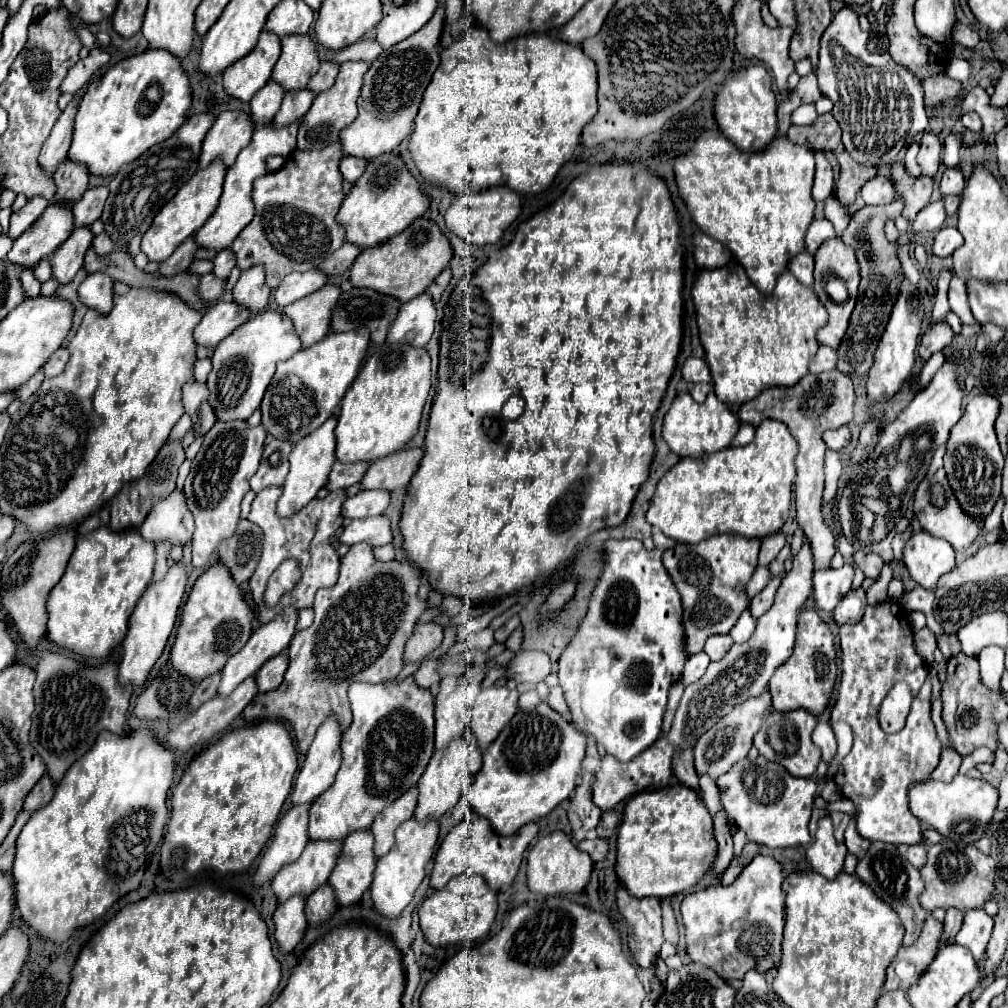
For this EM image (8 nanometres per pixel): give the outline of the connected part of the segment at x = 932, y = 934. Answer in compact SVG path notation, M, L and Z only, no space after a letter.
M928 915L920 939L912 947L902 947L888 967L884 991L908 991L928 969L940 947L944 925Z

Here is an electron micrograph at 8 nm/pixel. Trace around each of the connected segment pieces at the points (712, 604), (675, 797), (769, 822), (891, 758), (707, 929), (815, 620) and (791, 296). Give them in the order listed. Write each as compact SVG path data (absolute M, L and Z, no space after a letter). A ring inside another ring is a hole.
M716 535L716 539L706 539L696 547L688 547L684 543L668 549L664 553L664 567L668 569L684 605L684 627L688 637L688 653L698 653L704 649L704 641L714 633L730 633L736 625L740 613L748 607L750 599L746 595L746 583L750 581L756 565L758 565L758 549L760 541L756 539L740 539L738 535Z
M680 783L632 797L624 809L616 845L616 873L628 893L658 899L684 893L698 885L712 871L718 851L710 811L694 789Z
M758 757L756 761L742 759L728 775L722 775L716 781L720 787L728 787L728 793L722 799L724 809L732 815L738 827L746 833L746 837L758 845L766 847L800 847L812 843L808 823L814 809L816 783L812 779L792 777L778 763L766 761ZM740 771L740 775L736 775Z
M888 599L878 605L866 607L864 617L854 625L840 627L840 645L842 645L842 675L840 675L840 689L838 699L832 709L832 721L846 721L854 733L854 745L850 753L844 757L838 773L834 775L836 785L840 787L842 795L850 799L856 807L856 829L868 841L882 841L890 845L918 845L924 843L924 831L920 827L920 819L912 815L908 807L908 791L912 785L930 781L932 771L940 763L942 743L936 735L936 727L930 717L930 701L916 699L924 679L926 679L926 663L918 657L912 645L912 627L908 623L906 611L896 599ZM904 681L910 685L914 693L912 701L912 721L906 721L904 729L898 733L884 733L878 723L878 709L886 693L898 683ZM876 779L884 779L884 787L874 787Z
M756 855L748 867L738 875L738 879L724 887L722 883L716 883L712 887L694 891L686 895L680 903L680 915L684 925L684 937L686 937L686 953L694 963L702 963L710 969L714 969L724 981L730 979L742 979L746 971L754 969L758 973L768 973L780 965L780 943L784 933L784 899L786 893L782 891L784 881L784 869L782 863L778 863L772 857Z
M814 609L802 611L798 615L794 653L784 665L778 667L778 671L772 675L768 683L774 711L786 713L794 709L806 709L812 715L820 715L832 699L836 679L838 679L838 667L836 667L834 635L830 633L828 625L820 619L820 615Z
M734 261L732 267L722 267L720 271L702 271L694 283L692 299L700 327L700 341L714 379L714 391L728 407L738 407L758 397L768 387L794 387L804 375L808 375L808 363L818 351L816 333L826 325L828 313L816 293L796 281L790 271L780 277L776 291L770 297L764 297L750 283L742 265Z

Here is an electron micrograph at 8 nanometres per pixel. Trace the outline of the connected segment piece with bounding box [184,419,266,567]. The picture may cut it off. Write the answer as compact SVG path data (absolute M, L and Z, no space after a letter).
M242 419L216 421L216 425L204 435L204 443L194 457L192 471L184 483L184 495L188 509L194 515L196 531L192 537L192 565L202 567L208 563L214 549L234 535L240 519L240 501L250 491L250 477L258 471L266 439L262 425L250 427Z

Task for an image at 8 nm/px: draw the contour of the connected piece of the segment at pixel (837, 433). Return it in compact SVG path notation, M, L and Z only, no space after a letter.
M840 427L840 429L834 429L834 431L826 431L824 433L824 443L828 445L828 449L842 451L850 443L850 431L848 431L848 427Z

